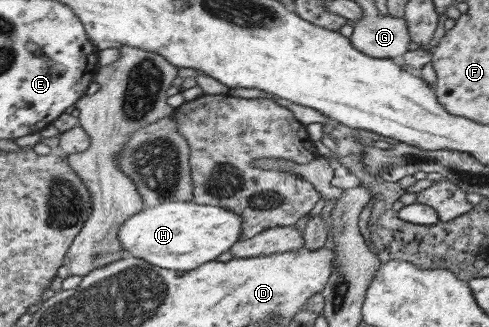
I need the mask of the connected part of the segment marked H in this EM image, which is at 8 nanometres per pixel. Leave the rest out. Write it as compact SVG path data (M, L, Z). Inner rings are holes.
M164 202L146 207L122 225L121 241L132 256L167 270L196 270L218 255L231 251L242 239L245 224L242 215L226 207L198 205L192 202Z

